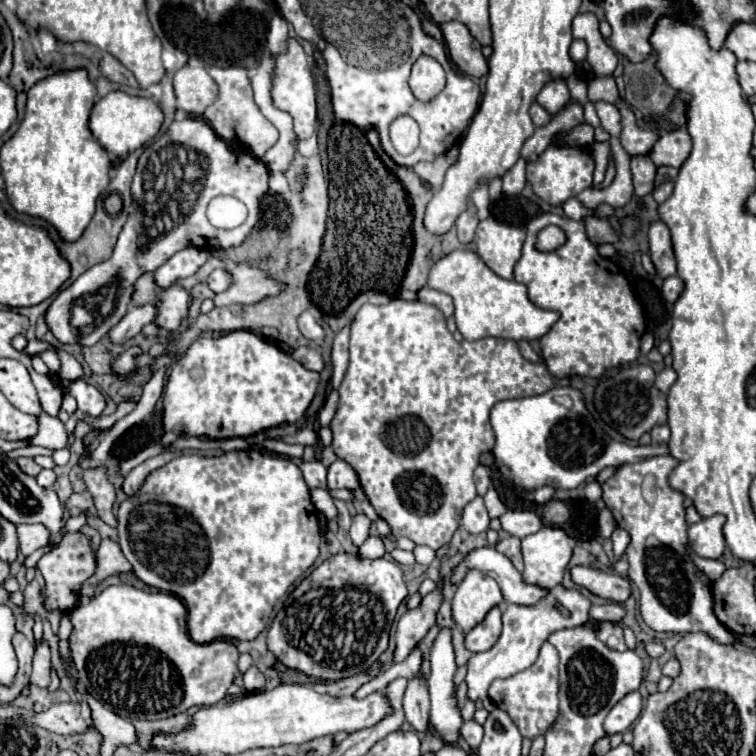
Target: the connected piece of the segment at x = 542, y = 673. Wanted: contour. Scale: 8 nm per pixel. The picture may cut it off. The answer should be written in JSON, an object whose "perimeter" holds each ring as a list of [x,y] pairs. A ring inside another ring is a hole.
{"perimeter":[[[544,642],[538,654],[538,660],[530,668],[510,678],[498,678],[490,684],[490,698],[498,708],[504,708],[512,716],[522,736],[536,738],[544,734],[558,716],[558,652],[556,648],[550,642]]]}

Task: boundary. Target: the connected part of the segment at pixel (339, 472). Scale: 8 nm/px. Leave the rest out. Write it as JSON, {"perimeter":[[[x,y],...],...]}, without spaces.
{"perimeter":[[[336,460],[330,468],[328,468],[328,488],[350,488],[356,490],[358,484],[358,476],[356,472],[342,460]]]}

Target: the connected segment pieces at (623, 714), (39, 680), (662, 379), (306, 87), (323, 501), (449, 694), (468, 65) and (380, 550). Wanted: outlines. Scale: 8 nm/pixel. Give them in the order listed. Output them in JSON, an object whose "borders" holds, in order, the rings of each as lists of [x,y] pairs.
{"borders":[[[[634,690],[634,692],[630,692],[630,694],[626,694],[626,696],[610,710],[610,714],[608,714],[606,722],[604,722],[606,732],[612,736],[612,734],[616,734],[616,732],[628,730],[628,728],[634,724],[634,720],[638,718],[640,710],[642,710],[642,696],[640,696],[640,692]]],[[[44,638],[36,646],[34,668],[32,668],[30,680],[42,688],[48,688],[48,684],[50,684],[50,646]]],[[[664,368],[658,376],[656,376],[656,388],[660,390],[660,392],[668,392],[670,390],[670,386],[676,382],[676,372],[672,370],[672,368]]],[[[288,38],[286,52],[278,54],[274,60],[270,94],[272,94],[272,104],[278,110],[284,110],[292,116],[298,139],[306,139],[314,133],[317,122],[316,88],[309,64],[306,62],[304,48],[296,38]]],[[[320,488],[312,490],[312,502],[318,508],[318,512],[322,512],[326,516],[328,522],[338,518],[338,510],[334,506],[334,500],[332,500],[332,496],[326,490],[320,490]]],[[[442,628],[430,648],[430,726],[438,732],[442,742],[456,746],[460,740],[460,728],[464,724],[458,708],[458,698],[456,698],[456,684],[454,684],[454,674],[456,674],[456,660],[454,660],[454,646],[452,646],[452,630]]],[[[444,22],[438,26],[444,34],[448,52],[452,62],[468,76],[484,76],[488,72],[488,62],[482,56],[480,42],[470,34],[470,30],[462,22]]],[[[370,536],[358,548],[358,558],[382,558],[382,556],[384,556],[384,544],[380,536]]]]}

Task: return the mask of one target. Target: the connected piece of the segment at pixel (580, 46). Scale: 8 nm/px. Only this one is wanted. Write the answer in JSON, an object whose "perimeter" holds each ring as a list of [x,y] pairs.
{"perimeter":[[[574,40],[570,46],[570,58],[574,62],[582,62],[586,60],[586,42],[584,40]]]}

